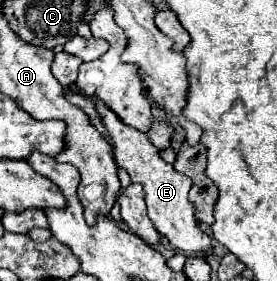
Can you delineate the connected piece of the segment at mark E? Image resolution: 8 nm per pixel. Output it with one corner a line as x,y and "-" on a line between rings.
95,103
95,111
101,117
101,123
107,127
109,131
109,143
115,149
115,161
119,167
123,167
133,183
143,185
145,189
145,203
147,209
151,211
151,221
155,225
155,229
165,235
169,239
171,245
175,245
177,249
195,253
195,251
209,251
211,249
211,239
209,235
199,227
197,219
195,219
195,211
193,205
187,199
187,193
191,189
191,179
183,173
177,173
173,169
173,165
165,163
159,155
159,151
155,149
155,145
147,139
145,133
133,129
131,125
125,125
115,113
109,113
109,109
99,109
101,105

